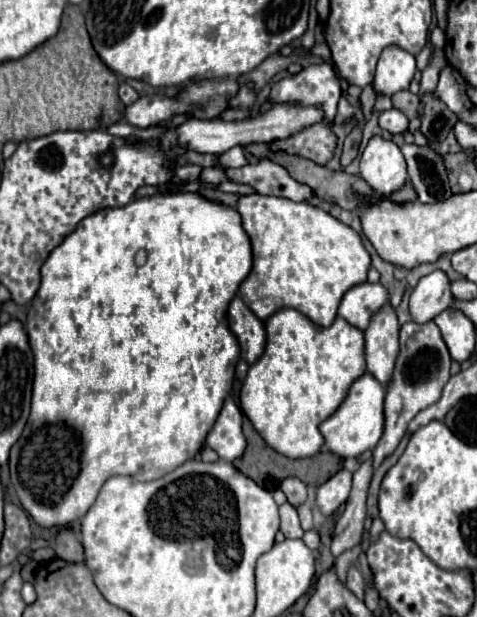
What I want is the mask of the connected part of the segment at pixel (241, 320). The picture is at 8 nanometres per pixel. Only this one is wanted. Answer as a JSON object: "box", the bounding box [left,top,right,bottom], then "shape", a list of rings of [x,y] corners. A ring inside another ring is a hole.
{"box":[229,297,265,365],"shape":[[[235,297],[229,305],[229,327],[237,335],[239,345],[241,345],[241,357],[249,365],[263,355],[265,347],[265,331],[263,331],[263,321],[243,303],[241,297]]]}

